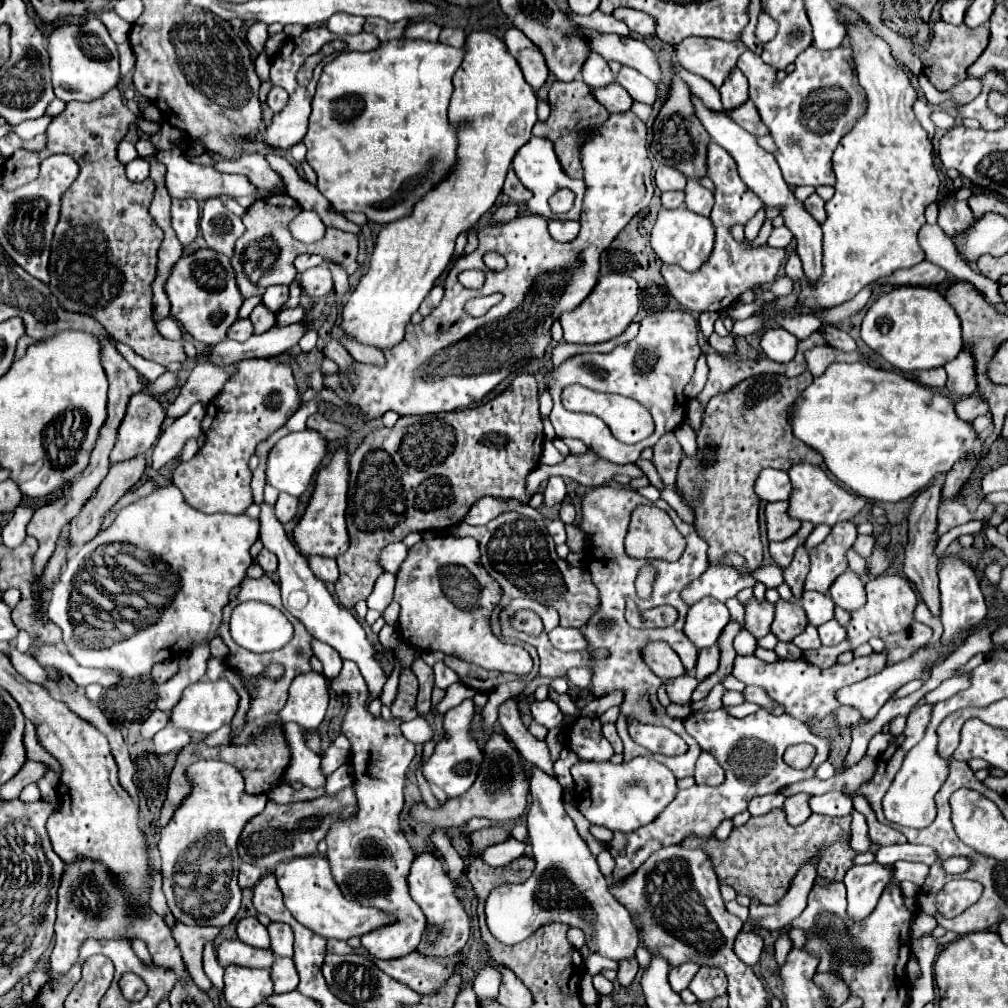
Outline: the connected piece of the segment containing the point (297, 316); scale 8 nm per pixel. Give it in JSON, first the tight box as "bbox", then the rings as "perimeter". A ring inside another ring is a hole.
{"bbox":[276,306,306,326],"perimeter":[[[296,306],[296,308],[288,308],[284,312],[280,312],[276,316],[276,324],[278,326],[288,326],[288,324],[298,324],[298,322],[304,322],[306,320],[306,308],[304,306]]]}

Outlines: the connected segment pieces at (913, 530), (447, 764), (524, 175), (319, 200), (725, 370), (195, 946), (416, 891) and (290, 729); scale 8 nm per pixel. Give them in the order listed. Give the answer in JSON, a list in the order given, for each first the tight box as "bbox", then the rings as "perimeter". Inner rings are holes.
[{"bbox":[904,480,942,616],"perimeter":[[[936,480],[932,482],[924,492],[920,492],[920,496],[914,500],[910,518],[908,518],[908,544],[906,544],[906,558],[904,558],[904,574],[908,576],[908,580],[912,580],[916,584],[916,588],[922,594],[922,600],[926,602],[926,606],[930,608],[930,612],[934,616],[938,616],[940,612],[940,594],[938,594],[938,564],[940,558],[936,554],[936,544],[938,544],[938,536],[936,536],[936,512],[938,512],[938,504],[940,504],[940,488],[942,482]]]},{"bbox":[422,700,484,798],"perimeter":[[[464,700],[460,706],[448,710],[446,716],[462,716],[462,718],[460,720],[456,720],[456,718],[446,718],[444,720],[446,736],[436,744],[434,754],[424,762],[422,774],[424,774],[424,778],[428,782],[440,786],[452,798],[452,796],[464,794],[474,784],[484,756],[482,756],[482,750],[480,750],[478,742],[470,734],[470,722],[474,718],[474,702],[472,700]]]},{"bbox":[512,136,586,220],"perimeter":[[[532,136],[532,138],[528,140],[528,144],[524,144],[524,146],[520,148],[520,152],[516,152],[516,156],[514,156],[514,160],[512,160],[512,168],[514,168],[516,176],[520,178],[520,182],[522,182],[528,190],[532,190],[532,194],[534,194],[534,198],[528,202],[528,212],[538,214],[538,216],[544,216],[544,218],[548,218],[548,220],[550,220],[550,218],[578,220],[580,210],[582,210],[582,198],[584,198],[584,192],[586,192],[586,184],[584,184],[584,180],[572,180],[572,178],[568,178],[568,174],[562,170],[560,162],[558,162],[558,158],[556,158],[556,152],[554,152],[550,140]],[[560,188],[570,188],[570,190],[574,190],[574,194],[576,194],[574,208],[572,208],[570,212],[566,212],[564,216],[556,216],[556,214],[550,210],[550,204],[548,204],[550,196],[552,196],[556,190],[560,190]]]},{"bbox":[266,152,358,234],"perimeter":[[[270,152],[266,156],[266,160],[270,162],[272,170],[276,170],[282,176],[288,196],[292,196],[303,210],[316,211],[326,226],[336,226],[340,230],[358,234],[358,226],[356,224],[352,224],[350,220],[346,220],[338,212],[328,211],[330,205],[328,200],[320,194],[315,185],[304,181],[300,174],[296,172],[296,168],[284,156],[280,156],[276,152]]]},{"bbox":[696,332,826,406],"perimeter":[[[814,332],[806,340],[800,340],[798,354],[788,364],[776,364],[776,362],[772,362],[768,358],[764,358],[764,360],[728,362],[720,354],[710,354],[708,356],[708,368],[710,368],[708,380],[710,380],[710,384],[704,386],[704,390],[696,396],[696,400],[706,406],[712,396],[728,392],[740,380],[748,380],[748,378],[760,376],[760,374],[784,374],[788,378],[794,378],[794,376],[798,376],[798,374],[802,374],[806,370],[804,352],[814,348],[814,346],[826,346],[826,340],[824,340],[824,336],[820,332]]]},{"bbox":[172,922,220,992],"perimeter":[[[176,922],[172,928],[172,936],[182,952],[184,964],[194,980],[196,986],[200,986],[204,992],[212,988],[212,982],[208,976],[204,976],[202,970],[202,948],[208,940],[214,940],[220,934],[220,928],[212,926],[186,926],[182,922]]]},{"bbox":[408,850,470,956],"perimeter":[[[432,850],[416,854],[408,874],[408,886],[410,886],[412,900],[422,908],[424,916],[428,918],[428,924],[440,924],[440,928],[444,928],[444,940],[440,940],[436,948],[428,948],[428,944],[424,944],[424,938],[422,938],[418,952],[426,956],[452,956],[460,952],[470,938],[470,916],[466,914],[464,906],[456,898],[456,886],[448,878],[442,860]]]},{"bbox":[284,722,326,788],"perimeter":[[[294,722],[284,724],[284,736],[290,746],[290,766],[286,770],[286,776],[290,782],[301,782],[310,788],[322,788],[326,784],[326,774],[320,766],[320,756],[310,752],[310,748],[304,742],[302,728]]]}]

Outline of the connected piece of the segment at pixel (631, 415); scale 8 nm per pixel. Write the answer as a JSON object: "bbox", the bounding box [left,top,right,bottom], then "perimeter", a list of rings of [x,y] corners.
{"bbox":[562,384,654,444],"perimeter":[[[574,384],[574,386],[564,388],[564,392],[562,392],[562,404],[568,410],[574,410],[574,412],[596,414],[598,418],[602,418],[608,424],[608,428],[612,430],[612,434],[618,440],[622,440],[624,444],[640,442],[640,440],[648,438],[654,432],[654,420],[652,420],[650,412],[640,402],[636,402],[632,398],[626,398],[626,396],[620,396],[620,394],[604,394],[604,392],[596,392],[596,390],[590,390],[590,388]]]}

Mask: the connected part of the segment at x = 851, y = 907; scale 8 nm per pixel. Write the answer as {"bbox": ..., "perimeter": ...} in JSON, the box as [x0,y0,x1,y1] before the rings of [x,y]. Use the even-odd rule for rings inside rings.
{"bbox":[844,862,892,922],"perimeter":[[[878,862],[866,866],[852,866],[846,872],[844,884],[848,888],[848,916],[854,922],[860,922],[872,914],[890,878],[892,870],[886,870]]]}

